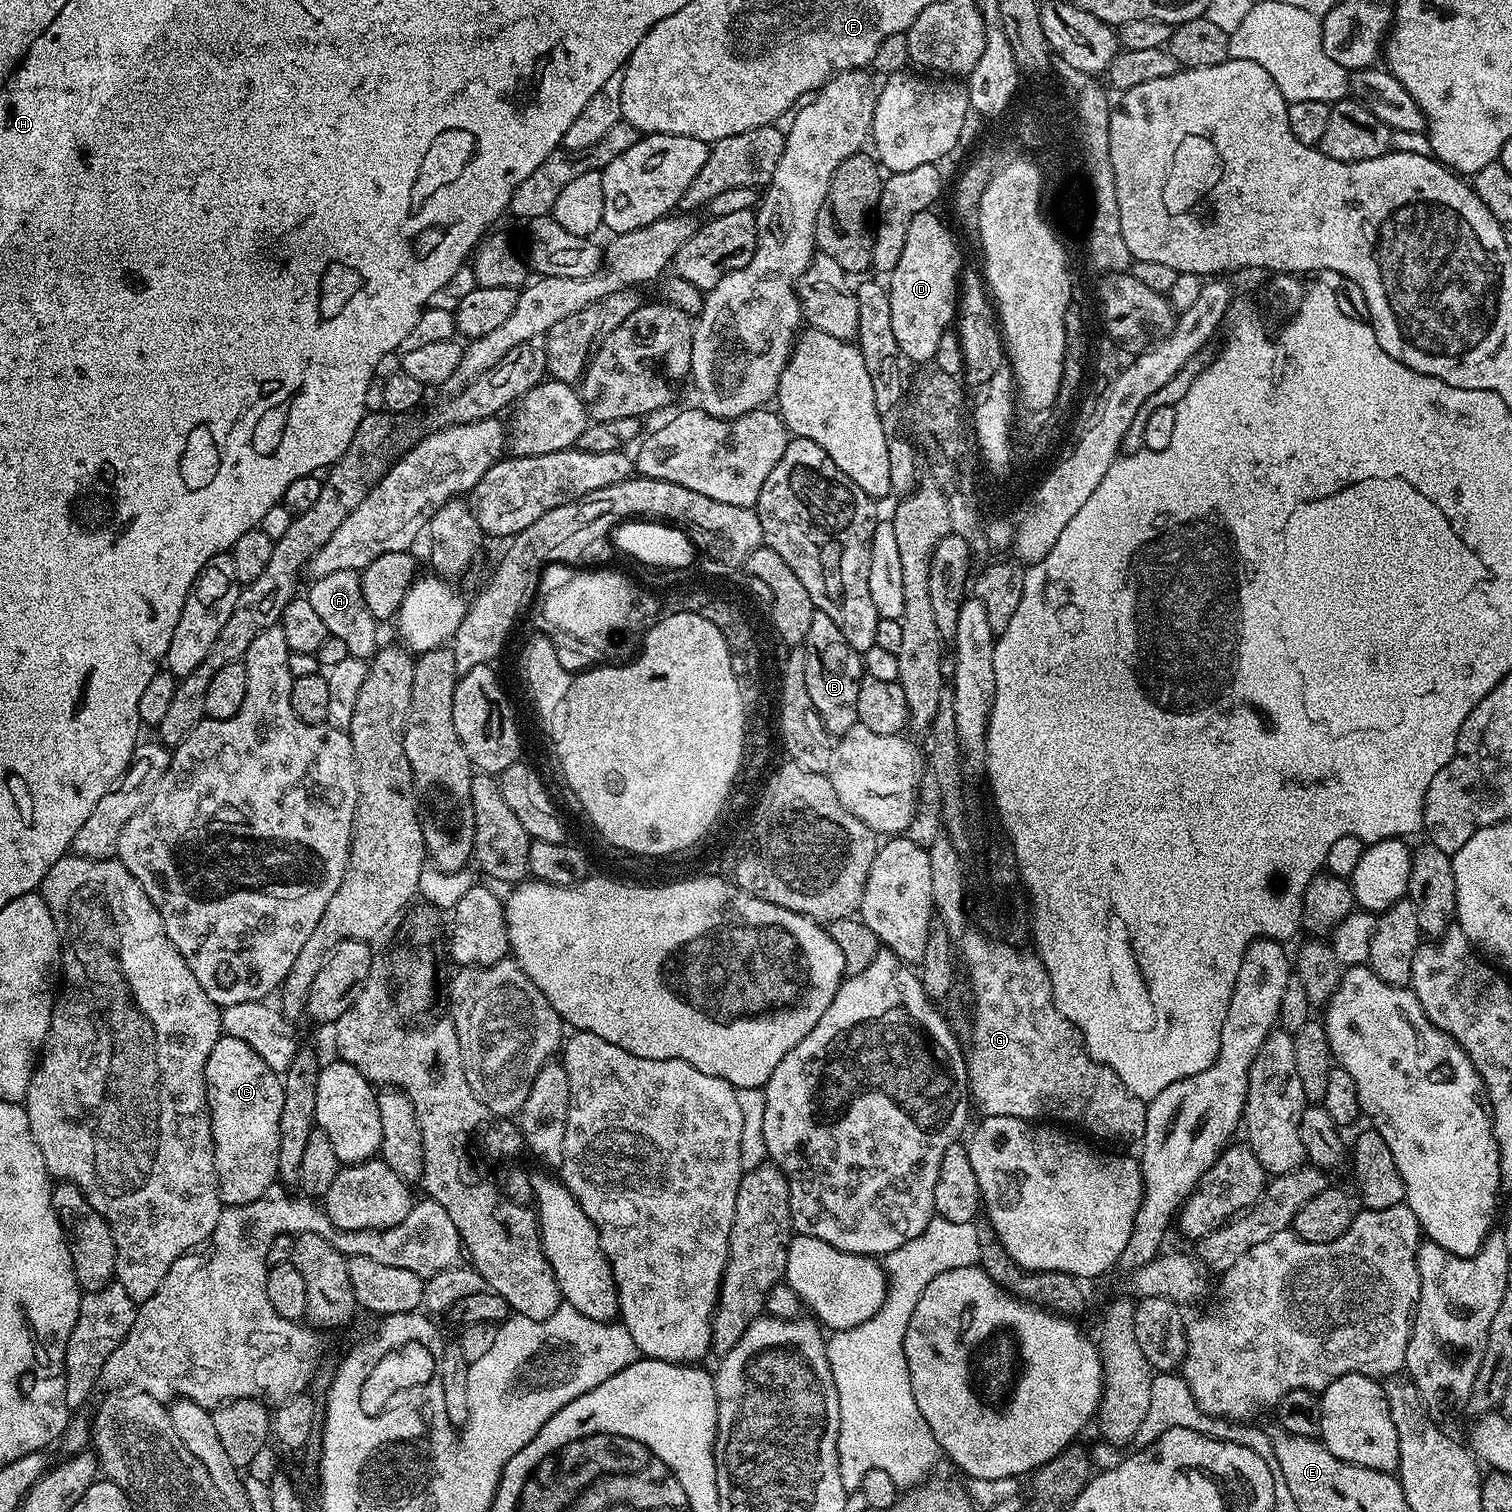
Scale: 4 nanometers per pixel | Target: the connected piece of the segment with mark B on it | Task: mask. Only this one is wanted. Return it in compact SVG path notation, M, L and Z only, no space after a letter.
M813 611L810 618L810 630L806 630L804 650L806 690L810 690L810 702L814 702L814 710L818 710L830 735L833 738L844 736L858 723L858 686L860 679L866 675L861 653L855 652L851 643L846 642L846 638L842 638L842 630L838 630L838 626L834 626L834 621L828 615L818 611Z

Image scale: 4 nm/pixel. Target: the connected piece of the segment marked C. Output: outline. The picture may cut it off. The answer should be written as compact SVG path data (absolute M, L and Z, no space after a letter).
M224 1034L221 1035L218 1042L214 1042L214 1050L210 1050L210 1058L206 1058L206 1070L204 1071L204 1081L206 1082L206 1094L208 1095L208 1113L210 1114L210 1122L212 1123L212 1141L214 1142L214 1166L216 1167L216 1177L218 1178L218 1186L220 1187L220 1203L224 1206L233 1204L249 1204L258 1198L262 1198L266 1194L268 1188L273 1187L277 1183L278 1177L278 1118L282 1118L282 1086L283 1079L274 1070L270 1070L270 1066L266 1066L266 1062L262 1062L262 1058L258 1058L258 1054L254 1054L254 1050L250 1050L250 1046L246 1046L246 1042L242 1042L240 1038Z

